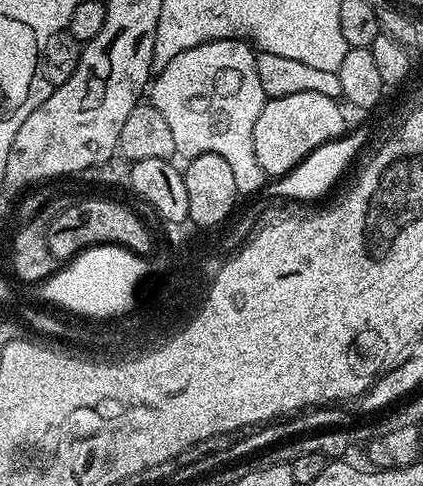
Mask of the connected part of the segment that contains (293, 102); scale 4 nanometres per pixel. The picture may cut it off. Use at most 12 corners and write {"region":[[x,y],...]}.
{"region":[[266,99],[253,135],[266,177],[344,137],[336,99]]}

